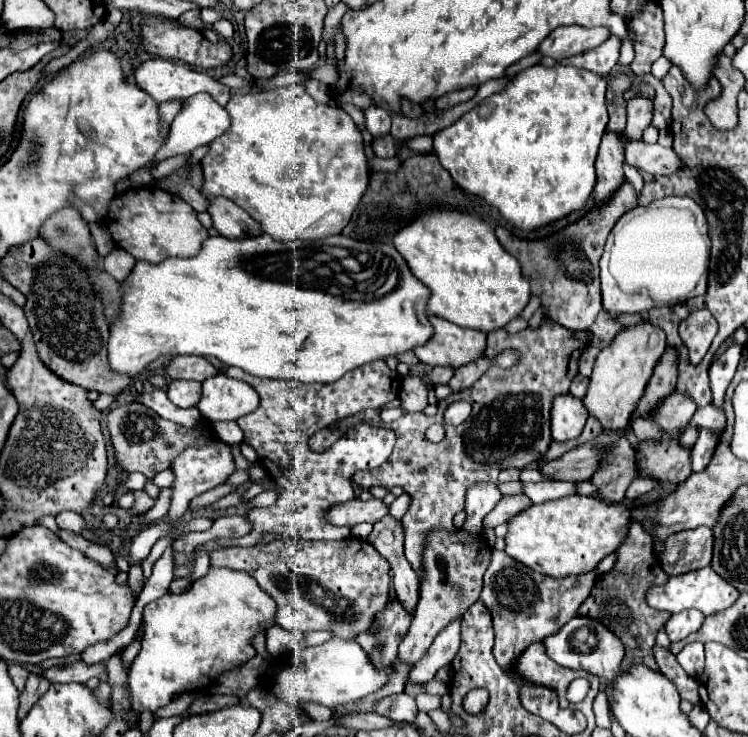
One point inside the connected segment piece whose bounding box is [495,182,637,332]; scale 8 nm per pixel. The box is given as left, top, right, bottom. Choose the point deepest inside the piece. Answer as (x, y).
(563, 269)

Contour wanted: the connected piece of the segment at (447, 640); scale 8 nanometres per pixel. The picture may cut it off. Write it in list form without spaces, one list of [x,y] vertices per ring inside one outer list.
[[[455,618],[451,624],[447,624],[445,630],[441,630],[437,634],[435,642],[431,644],[431,648],[427,650],[423,660],[419,660],[415,664],[409,678],[415,682],[427,682],[435,676],[435,672],[441,666],[451,664],[451,660],[455,658],[455,654],[459,650],[459,644],[461,644],[459,632],[461,632],[461,618]]]

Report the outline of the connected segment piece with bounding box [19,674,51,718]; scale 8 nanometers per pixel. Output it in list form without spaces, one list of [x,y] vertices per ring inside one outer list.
[[[31,674],[27,678],[27,686],[21,692],[21,706],[19,706],[19,718],[25,718],[27,712],[33,708],[33,704],[49,690],[51,682],[43,678],[43,674]]]

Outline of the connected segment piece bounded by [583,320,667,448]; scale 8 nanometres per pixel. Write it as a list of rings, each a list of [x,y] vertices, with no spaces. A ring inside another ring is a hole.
[[[641,320],[629,328],[623,328],[615,336],[615,342],[611,342],[611,346],[607,346],[599,352],[595,366],[593,366],[589,390],[583,398],[589,414],[593,414],[603,424],[603,428],[624,430],[625,436],[633,448],[637,445],[638,438],[627,427],[627,424],[629,424],[629,418],[631,418],[639,398],[643,396],[643,390],[653,374],[657,360],[661,358],[665,346],[667,346],[663,330],[659,330],[659,326],[651,326],[649,322],[651,320]]]

